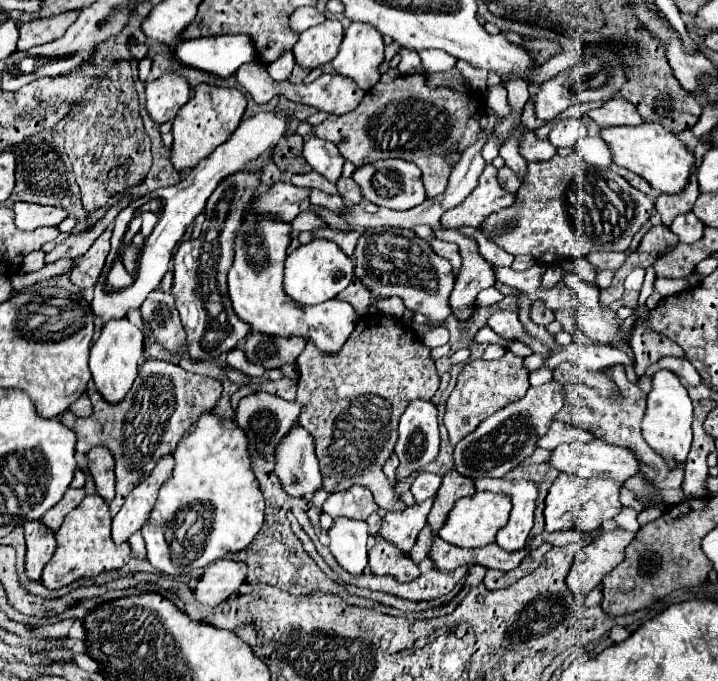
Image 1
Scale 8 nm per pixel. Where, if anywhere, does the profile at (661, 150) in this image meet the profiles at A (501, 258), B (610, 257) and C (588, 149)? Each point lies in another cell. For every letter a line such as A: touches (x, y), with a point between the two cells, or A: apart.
A: apart
B: apart
C: touches (608, 147)

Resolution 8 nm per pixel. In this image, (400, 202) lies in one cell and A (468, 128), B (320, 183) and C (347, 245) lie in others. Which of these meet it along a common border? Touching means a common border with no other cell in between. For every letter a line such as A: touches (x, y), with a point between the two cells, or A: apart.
A: touches (403, 160)
B: apart
C: apart

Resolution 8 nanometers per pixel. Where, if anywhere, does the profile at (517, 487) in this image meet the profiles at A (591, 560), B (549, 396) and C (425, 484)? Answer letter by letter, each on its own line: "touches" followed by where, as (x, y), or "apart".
A: apart
B: touches (488, 477)
C: apart

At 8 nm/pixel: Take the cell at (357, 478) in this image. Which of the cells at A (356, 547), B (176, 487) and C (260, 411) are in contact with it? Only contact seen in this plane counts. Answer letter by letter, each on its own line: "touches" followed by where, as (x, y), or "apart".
A: apart
B: apart
C: touches (301, 409)

